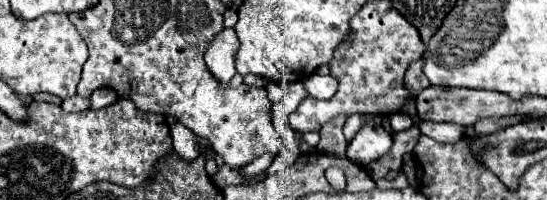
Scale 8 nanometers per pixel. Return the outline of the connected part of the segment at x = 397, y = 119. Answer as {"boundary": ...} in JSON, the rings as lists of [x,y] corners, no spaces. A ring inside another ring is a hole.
{"boundary":[[[395,113],[389,117],[390,126],[393,133],[397,133],[410,127],[414,126],[414,119],[412,117],[408,117],[408,115],[404,115],[404,113]]]}

